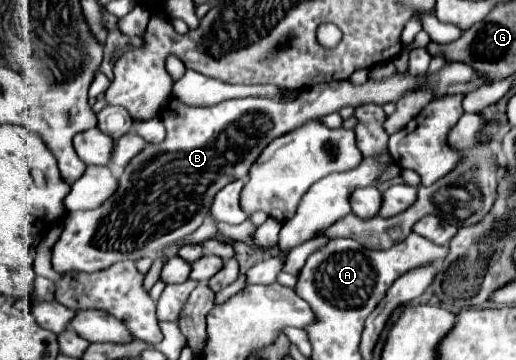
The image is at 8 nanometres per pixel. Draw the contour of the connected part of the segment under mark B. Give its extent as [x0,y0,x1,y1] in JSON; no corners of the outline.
[51,63,481,273]

